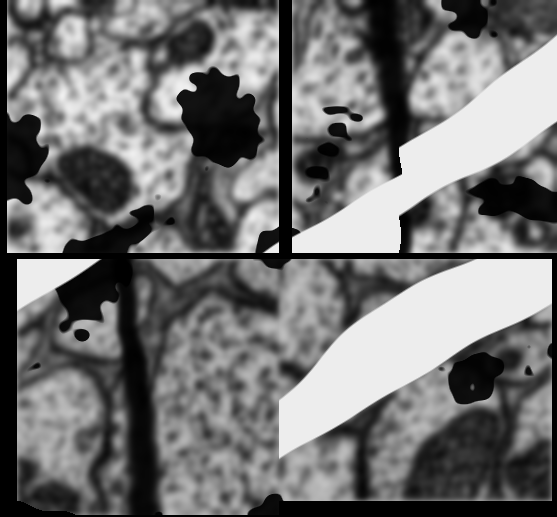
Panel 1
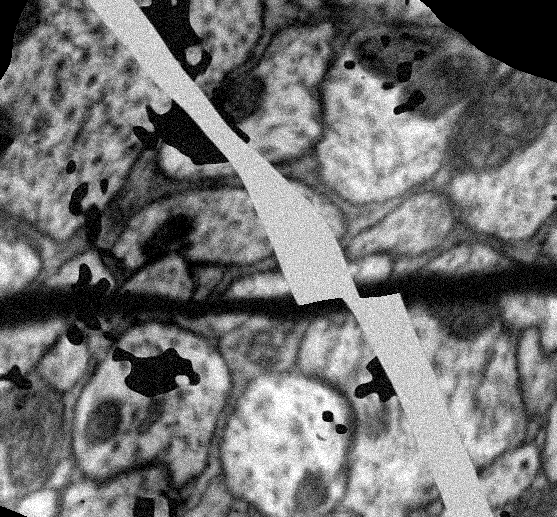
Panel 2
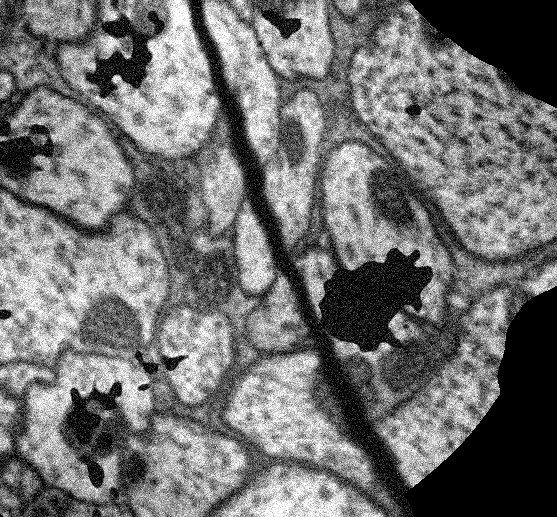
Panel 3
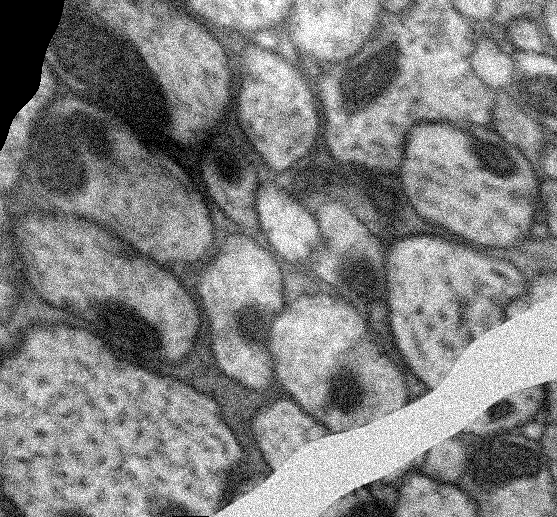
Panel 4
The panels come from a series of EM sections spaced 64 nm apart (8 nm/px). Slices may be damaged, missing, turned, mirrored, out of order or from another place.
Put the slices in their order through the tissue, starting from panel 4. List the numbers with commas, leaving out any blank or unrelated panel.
4, 1, 2, 3

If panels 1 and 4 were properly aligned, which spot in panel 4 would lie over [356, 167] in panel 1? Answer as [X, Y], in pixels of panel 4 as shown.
[357, 321]

